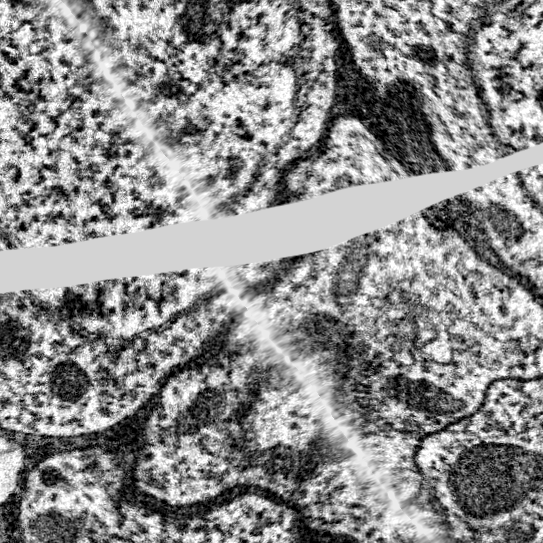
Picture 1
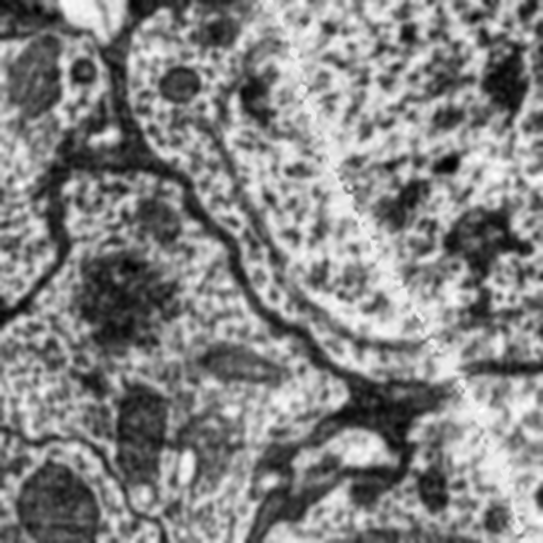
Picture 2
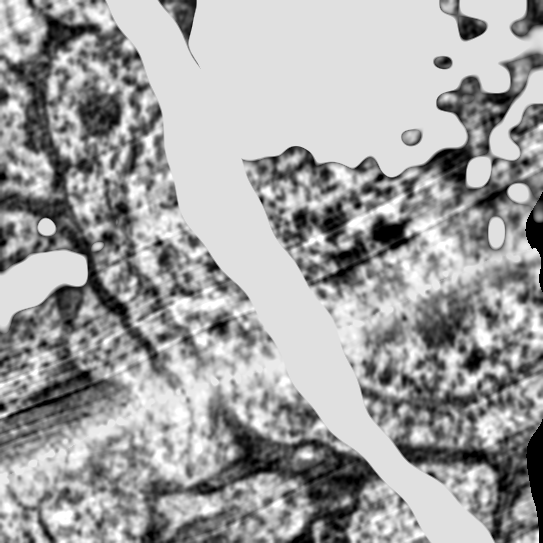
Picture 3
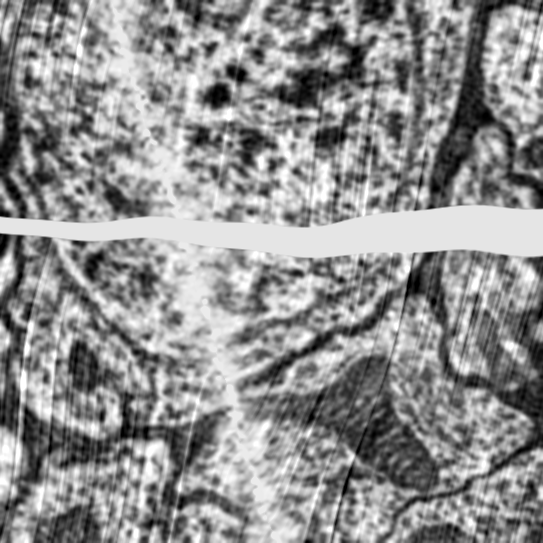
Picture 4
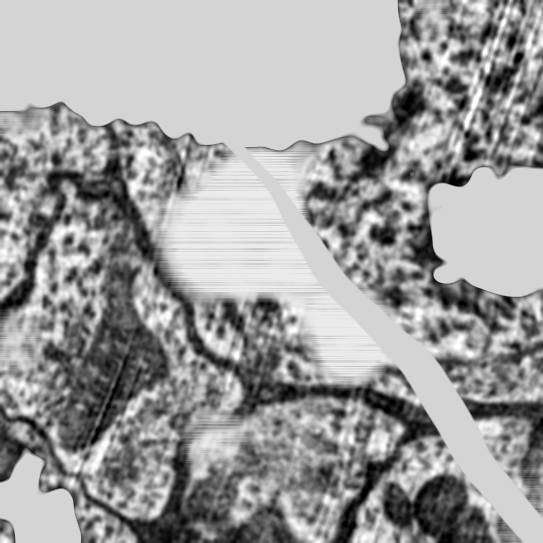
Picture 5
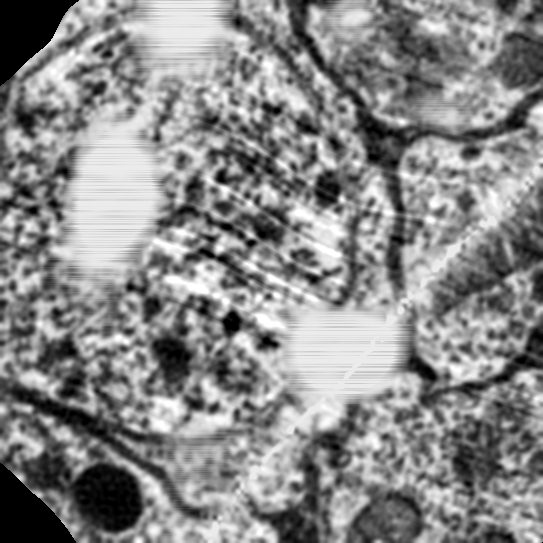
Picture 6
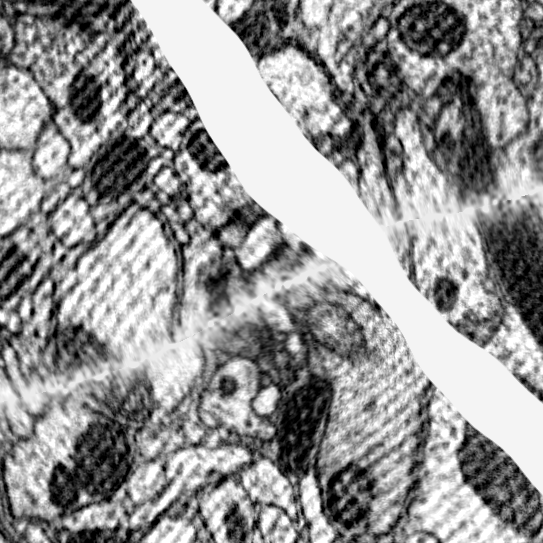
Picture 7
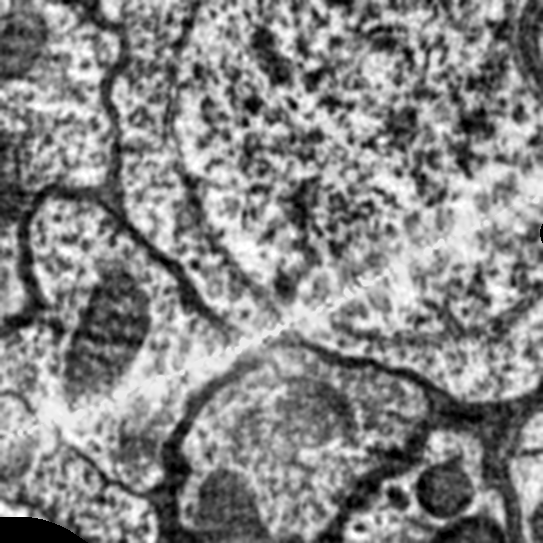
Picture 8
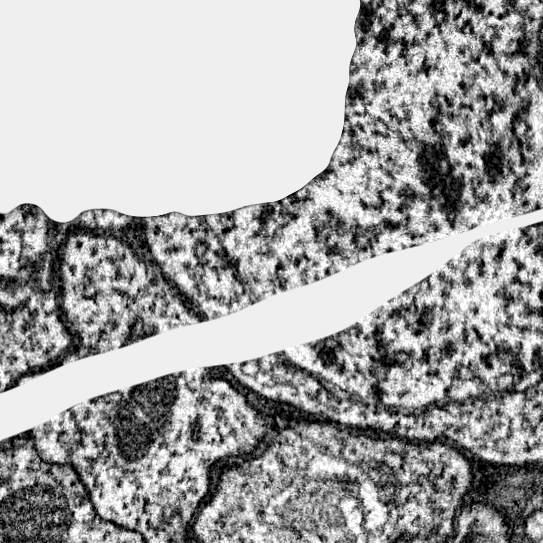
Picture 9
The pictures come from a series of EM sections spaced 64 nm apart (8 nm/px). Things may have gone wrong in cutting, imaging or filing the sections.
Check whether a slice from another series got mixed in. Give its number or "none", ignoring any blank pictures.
7

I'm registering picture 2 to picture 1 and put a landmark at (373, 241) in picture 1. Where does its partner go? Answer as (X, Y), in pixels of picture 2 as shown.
(283, 390)

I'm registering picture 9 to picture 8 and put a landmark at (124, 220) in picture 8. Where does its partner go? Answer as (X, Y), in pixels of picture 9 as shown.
(143, 251)

